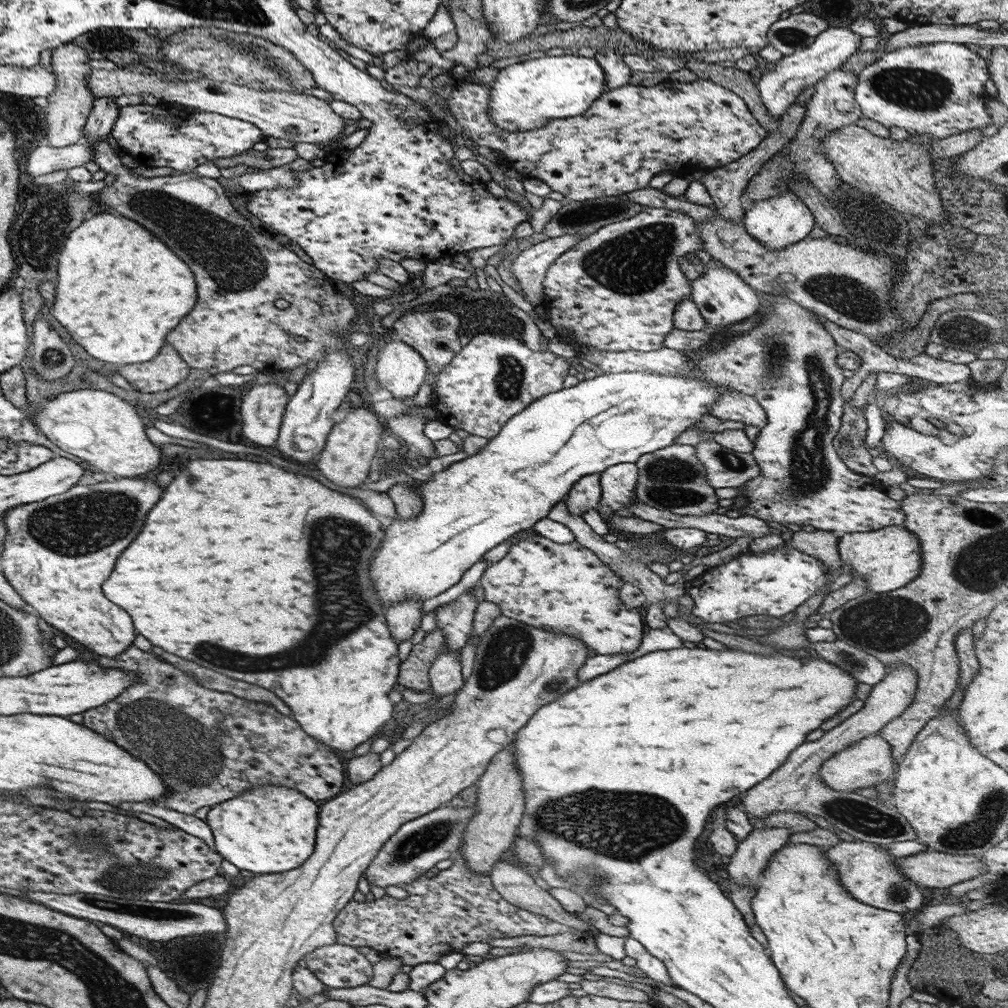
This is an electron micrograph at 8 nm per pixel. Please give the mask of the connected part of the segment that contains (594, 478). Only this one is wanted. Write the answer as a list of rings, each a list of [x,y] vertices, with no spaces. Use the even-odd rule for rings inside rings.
[[[587,474],[572,484],[563,501],[567,512],[573,516],[581,516],[587,510],[599,506],[600,484],[599,474]]]

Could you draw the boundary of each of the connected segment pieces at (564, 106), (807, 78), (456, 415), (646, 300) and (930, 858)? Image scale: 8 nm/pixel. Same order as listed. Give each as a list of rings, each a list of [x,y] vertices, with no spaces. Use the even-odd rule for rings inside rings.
[[[573,51],[551,52],[545,56],[513,63],[499,69],[489,91],[487,114],[503,132],[537,130],[549,118],[579,116],[603,92],[605,74],[593,57],[579,56]]]
[[[829,28],[820,32],[816,38],[809,44],[809,47],[799,50],[789,56],[782,56],[773,69],[763,72],[758,80],[757,94],[763,102],[763,106],[767,108],[767,112],[771,114],[771,118],[780,119],[789,104],[795,102],[799,93],[805,87],[813,87],[815,82],[823,78],[827,72],[838,69],[842,63],[847,60],[859,45],[861,38],[857,34],[853,34],[849,28]]]
[[[487,333],[470,338],[435,378],[427,373],[424,383],[433,389],[429,402],[435,411],[435,421],[464,434],[490,439],[511,416],[531,402],[562,390],[568,367],[568,360],[552,352],[534,352],[512,336]]]
[[[643,207],[631,218],[605,224],[579,239],[547,267],[542,282],[544,297],[540,302],[547,312],[546,321],[556,330],[565,330],[562,337],[572,347],[591,346],[605,352],[657,350],[663,347],[669,330],[673,330],[671,316],[675,306],[691,296],[690,280],[681,273],[679,258],[691,250],[702,249],[694,220],[667,208]]]
[[[929,850],[897,857],[894,864],[900,876],[913,885],[936,889],[970,880],[984,870],[979,855],[959,856]]]

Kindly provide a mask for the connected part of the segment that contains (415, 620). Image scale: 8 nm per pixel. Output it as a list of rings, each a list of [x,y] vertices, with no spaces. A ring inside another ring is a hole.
[[[409,598],[395,602],[384,610],[389,636],[397,642],[397,645],[403,640],[409,640],[419,628],[419,621],[423,615],[422,602],[423,600],[417,598]]]

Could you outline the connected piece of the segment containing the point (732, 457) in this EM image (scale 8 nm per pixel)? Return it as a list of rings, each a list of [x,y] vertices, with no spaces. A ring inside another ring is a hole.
[[[706,433],[705,440],[694,447],[695,459],[703,466],[705,482],[711,488],[735,488],[759,475],[750,453],[735,452],[721,447]]]

